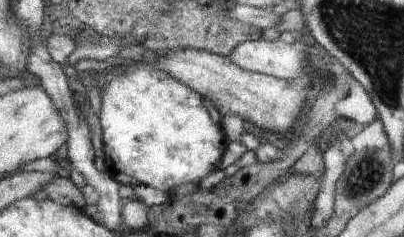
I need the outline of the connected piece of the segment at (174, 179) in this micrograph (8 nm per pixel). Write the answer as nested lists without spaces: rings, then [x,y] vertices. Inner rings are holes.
[[[126,66],[120,73],[112,70],[106,74],[101,98],[104,158],[107,171],[116,181],[124,185],[150,186],[168,194],[170,189],[178,189],[186,183],[200,183],[200,179],[218,169],[226,151],[222,129],[212,121],[200,95],[180,79],[152,67]]]

